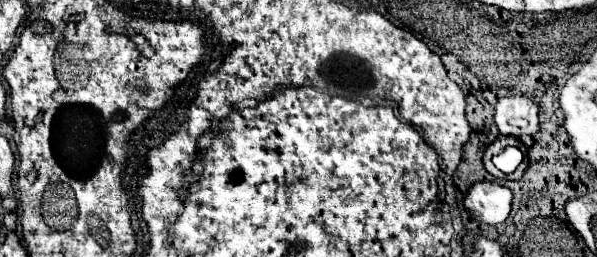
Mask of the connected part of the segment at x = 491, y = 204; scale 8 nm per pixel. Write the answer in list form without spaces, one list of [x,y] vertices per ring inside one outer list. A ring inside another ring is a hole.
[[[480,182],[468,190],[464,208],[476,222],[498,226],[508,218],[512,210],[512,192],[500,184]]]

